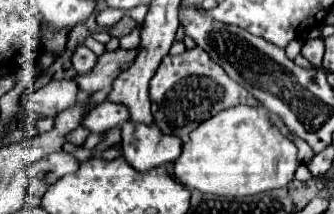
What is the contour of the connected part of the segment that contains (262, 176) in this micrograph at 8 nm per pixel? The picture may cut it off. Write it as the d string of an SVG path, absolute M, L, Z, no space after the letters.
M240 105L220 111L220 115L214 115L192 131L188 143L182 145L180 157L174 161L174 177L200 193L222 197L256 195L286 187L294 179L294 171L300 165L296 153L296 145L270 125L266 109Z

